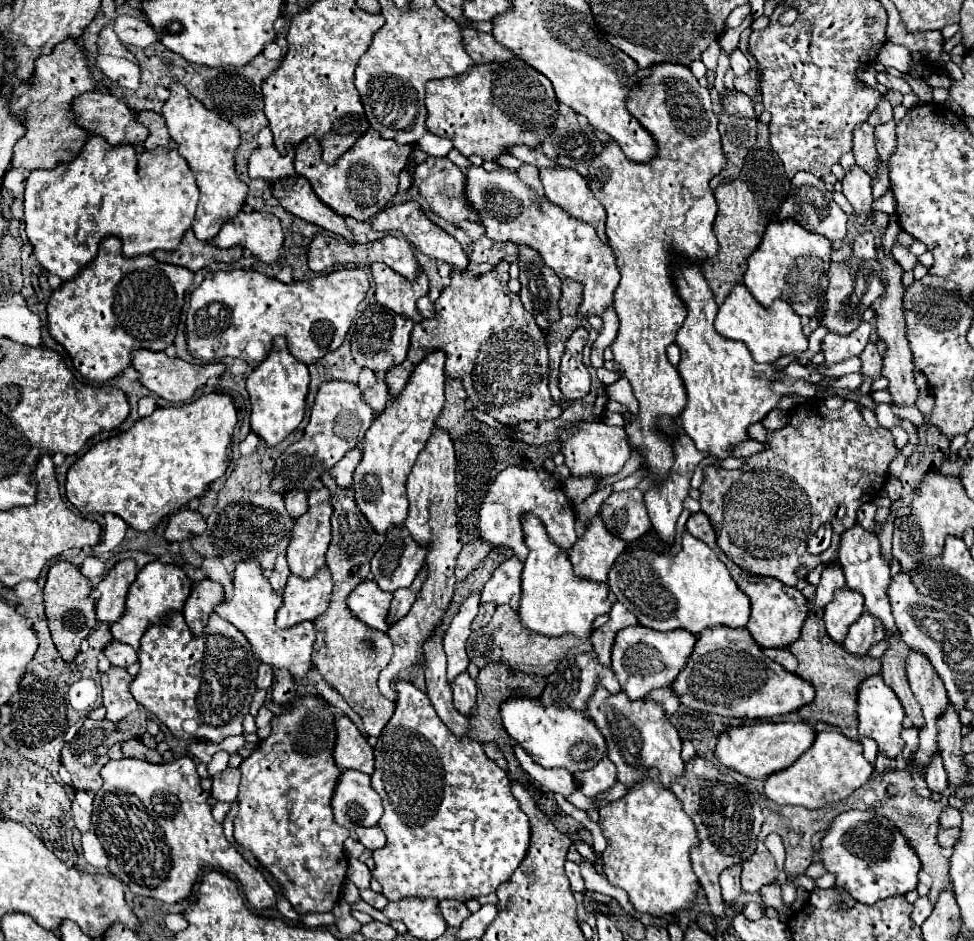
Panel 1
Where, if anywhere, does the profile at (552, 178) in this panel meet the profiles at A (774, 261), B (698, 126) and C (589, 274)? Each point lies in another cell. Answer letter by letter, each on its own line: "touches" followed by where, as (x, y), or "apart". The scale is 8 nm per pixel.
A: apart
B: touches (602, 205)
C: touches (576, 218)

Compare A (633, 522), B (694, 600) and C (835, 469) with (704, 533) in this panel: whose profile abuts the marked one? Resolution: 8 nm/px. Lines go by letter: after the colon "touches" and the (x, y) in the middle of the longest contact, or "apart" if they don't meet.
A: apart
B: touches (699, 539)
C: touches (709, 520)

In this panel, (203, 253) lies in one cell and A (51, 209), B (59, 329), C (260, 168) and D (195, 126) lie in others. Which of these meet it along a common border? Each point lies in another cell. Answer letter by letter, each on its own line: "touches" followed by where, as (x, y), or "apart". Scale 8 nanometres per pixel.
A: touches (172, 249)
B: touches (172, 263)
C: apart
D: touches (196, 236)

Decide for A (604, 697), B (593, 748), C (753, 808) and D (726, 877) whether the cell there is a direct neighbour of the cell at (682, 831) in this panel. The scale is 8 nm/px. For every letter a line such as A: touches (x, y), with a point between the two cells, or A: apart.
A: touches (641, 779)
B: apart
C: touches (694, 831)
D: apart

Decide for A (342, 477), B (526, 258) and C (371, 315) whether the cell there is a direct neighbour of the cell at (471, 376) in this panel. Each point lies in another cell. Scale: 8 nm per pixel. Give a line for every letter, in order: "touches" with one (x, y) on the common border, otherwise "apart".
A: apart
B: touches (524, 307)
C: touches (406, 352)

